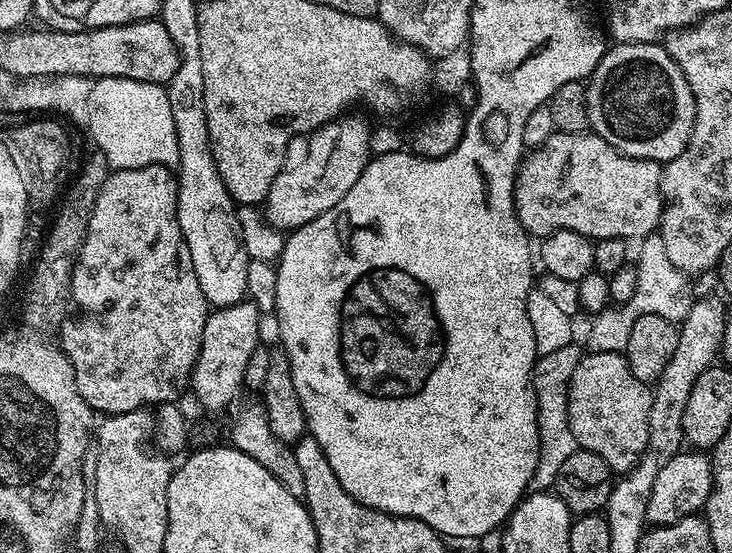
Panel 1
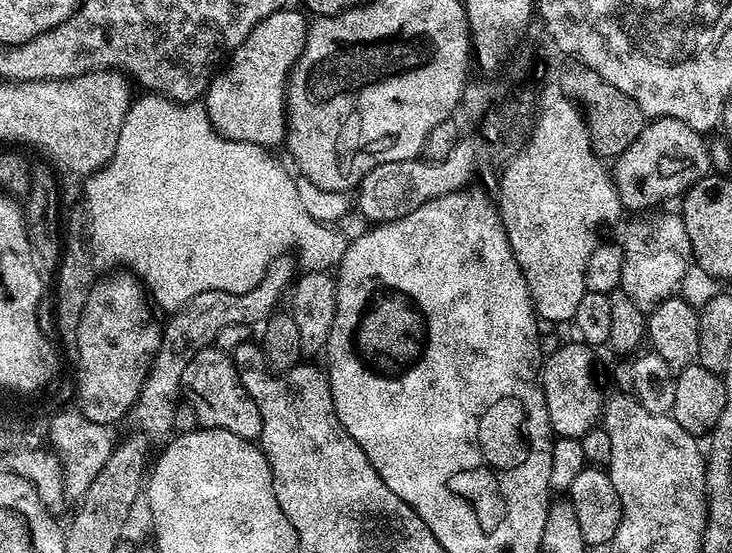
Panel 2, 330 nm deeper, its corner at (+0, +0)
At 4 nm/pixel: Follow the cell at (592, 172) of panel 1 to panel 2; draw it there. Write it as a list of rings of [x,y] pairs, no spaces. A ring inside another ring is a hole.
[[[662,116],[652,118],[647,121],[642,130],[642,134],[638,134],[638,138],[634,138],[634,142],[630,142],[630,146],[622,155],[615,157],[616,172],[614,168],[614,187],[616,195],[620,197],[621,205],[625,209],[629,208],[629,213],[639,214],[649,210],[659,209],[667,200],[683,197],[688,189],[693,188],[703,176],[709,175],[710,169],[713,167],[710,150],[704,146],[705,137],[699,132],[695,132],[690,126],[686,126],[686,122],[678,122],[678,118],[670,118]]]

